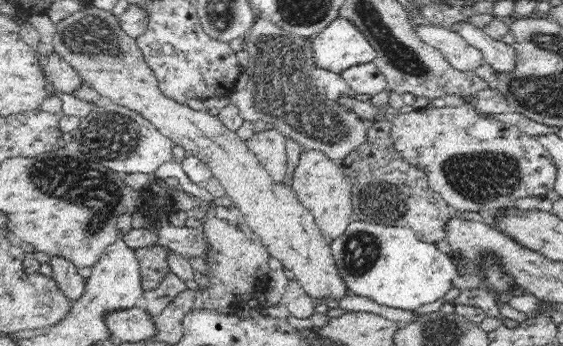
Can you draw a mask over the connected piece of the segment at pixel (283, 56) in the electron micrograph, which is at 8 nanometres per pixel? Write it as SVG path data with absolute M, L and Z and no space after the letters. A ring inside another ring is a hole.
M258 17L252 25L244 38L243 46L250 56L250 62L245 71L250 81L239 94L230 95L230 102L239 107L244 120L250 120L252 123L257 120L263 120L269 124L272 122L275 128L286 137L292 137L300 142L305 149L324 152L329 158L341 163L350 152L367 142L369 123L339 101L331 100L315 91L315 86L307 73L311 69L314 58L310 38L295 37L267 18Z

